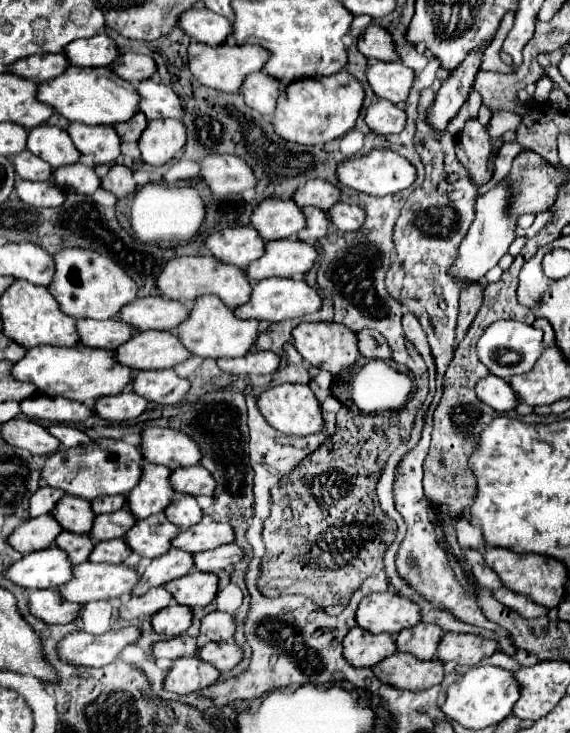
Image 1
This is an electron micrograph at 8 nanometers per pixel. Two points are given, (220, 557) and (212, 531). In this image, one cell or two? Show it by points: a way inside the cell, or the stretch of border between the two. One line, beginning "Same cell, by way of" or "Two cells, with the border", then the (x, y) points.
Two cells, with the border (194, 555), (198, 554), (199, 552), (211, 551), (215, 548), (223, 547), (224, 545), (234, 543)

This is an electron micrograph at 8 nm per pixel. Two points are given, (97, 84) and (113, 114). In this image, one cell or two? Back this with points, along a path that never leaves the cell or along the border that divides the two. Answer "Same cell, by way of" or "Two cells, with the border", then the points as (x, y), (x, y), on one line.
Same cell, by way of (103, 101)

